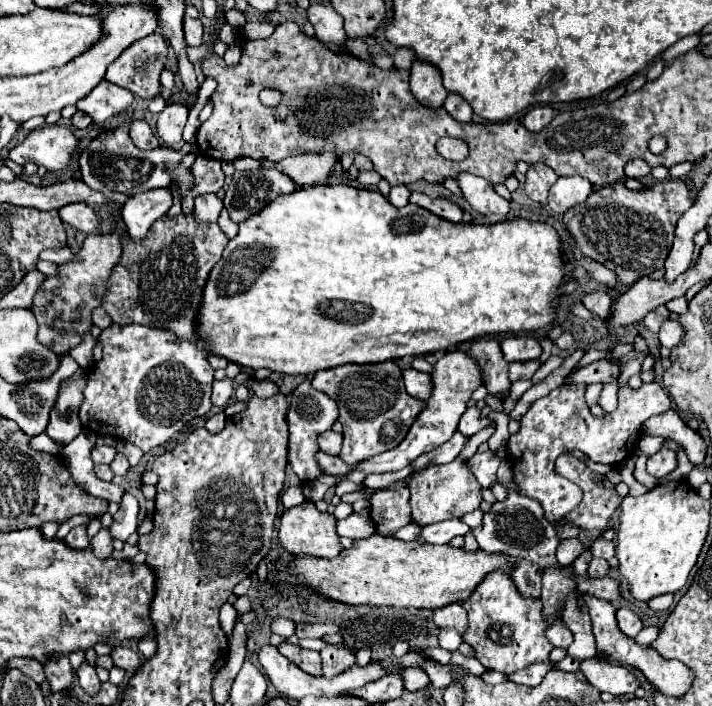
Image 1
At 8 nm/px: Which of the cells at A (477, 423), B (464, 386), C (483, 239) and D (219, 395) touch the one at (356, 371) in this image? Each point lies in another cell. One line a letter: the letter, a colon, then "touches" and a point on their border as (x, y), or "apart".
A: apart
B: touches (399, 443)
C: touches (353, 363)
D: apart

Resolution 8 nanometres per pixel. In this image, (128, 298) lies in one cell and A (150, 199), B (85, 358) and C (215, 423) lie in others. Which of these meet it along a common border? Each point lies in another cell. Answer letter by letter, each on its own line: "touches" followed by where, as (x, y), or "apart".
A: touches (127, 229)
B: apart
C: apart

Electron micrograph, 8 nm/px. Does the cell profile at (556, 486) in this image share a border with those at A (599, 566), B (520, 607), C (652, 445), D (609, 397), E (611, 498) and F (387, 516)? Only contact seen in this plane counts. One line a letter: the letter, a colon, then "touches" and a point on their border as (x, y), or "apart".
A: apart
B: apart
C: touches (636, 442)
D: touches (617, 402)
E: touches (569, 480)
F: apart

